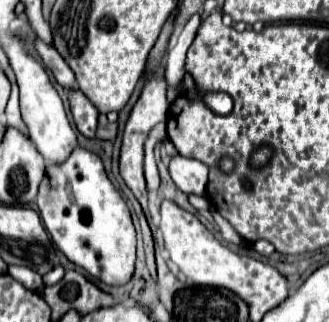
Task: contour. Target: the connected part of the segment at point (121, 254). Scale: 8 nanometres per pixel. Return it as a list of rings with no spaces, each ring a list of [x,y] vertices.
[[[75,148],[59,166],[47,168],[37,194],[39,214],[55,246],[79,268],[109,286],[123,286],[135,272],[135,228],[131,212],[109,182],[97,154]]]

